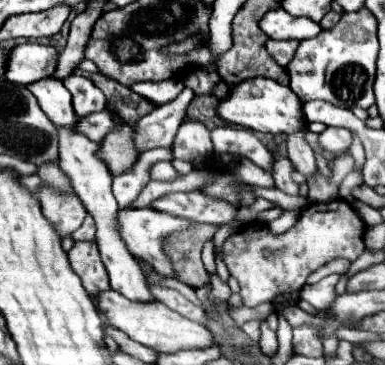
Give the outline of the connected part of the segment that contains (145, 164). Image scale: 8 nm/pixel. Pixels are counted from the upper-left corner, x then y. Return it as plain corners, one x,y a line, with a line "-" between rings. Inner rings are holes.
171,148
147,150
147,152
139,154
137,162
129,170
125,170
119,176
115,176
115,180
113,180
113,194
115,194
117,202
119,202
119,208
127,208
139,196
139,192
151,180
149,178
151,166
155,162
159,162
159,160
173,160

